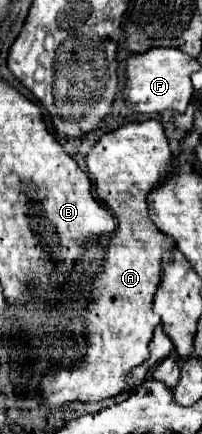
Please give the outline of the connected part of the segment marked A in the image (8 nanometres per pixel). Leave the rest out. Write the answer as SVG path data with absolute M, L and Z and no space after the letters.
M150 119L144 123L128 123L124 127L118 127L106 133L88 153L86 165L90 175L96 173L92 175L96 183L96 193L108 205L108 209L112 209L118 221L118 229L116 229L116 237L112 237L106 249L104 271L96 275L96 289L92 293L90 307L88 307L86 329L84 329L84 335L88 339L88 353L82 357L82 361L74 369L58 369L54 379L46 377L42 381L42 397L50 405L62 405L70 401L102 401L108 397L116 397L118 393L124 391L132 369L142 365L150 357L148 341L152 339L154 327L160 323L160 319L152 311L152 299L160 281L162 255L173 249L173 241L170 237L166 237L159 230L154 233L154 223L148 217L148 203L146 203L148 191L156 189L176 169L174 157L170 153L168 141L164 137L164 127L160 125L160 121Z

